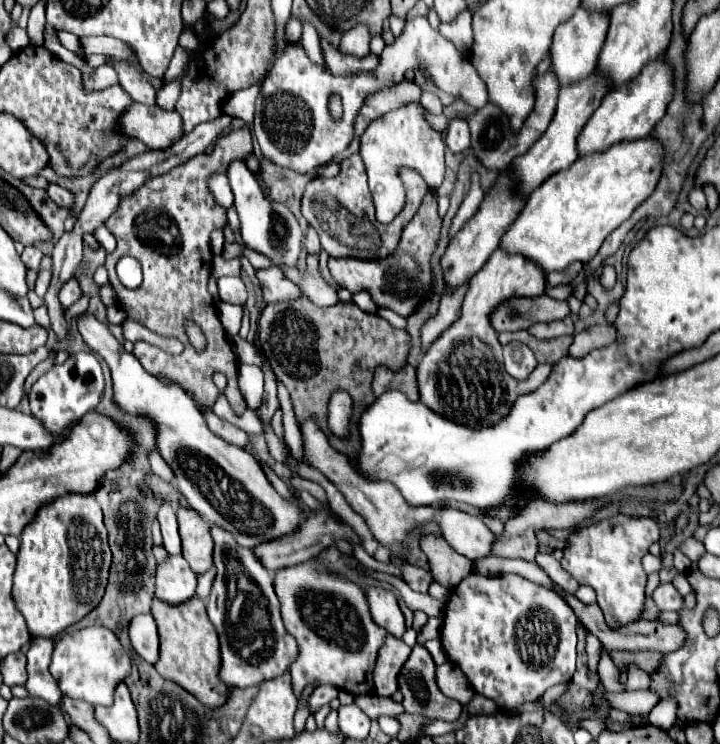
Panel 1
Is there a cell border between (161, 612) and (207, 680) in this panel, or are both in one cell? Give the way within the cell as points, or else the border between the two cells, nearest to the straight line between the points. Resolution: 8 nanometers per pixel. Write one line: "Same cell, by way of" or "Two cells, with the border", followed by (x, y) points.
Same cell, by way of (179, 637), (204, 667)

